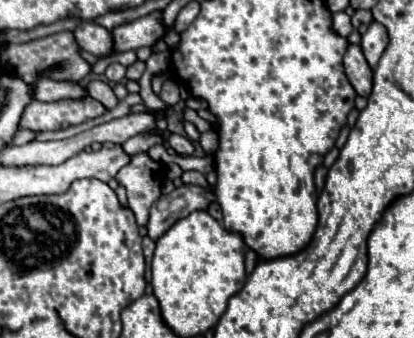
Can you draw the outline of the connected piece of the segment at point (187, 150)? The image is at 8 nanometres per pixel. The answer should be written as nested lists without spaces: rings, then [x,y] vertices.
[[[172,134],[170,140],[168,140],[168,144],[170,144],[170,146],[176,150],[176,154],[180,154],[180,156],[190,156],[190,154],[194,152],[194,144],[192,144],[188,138],[178,136],[178,134]]]

